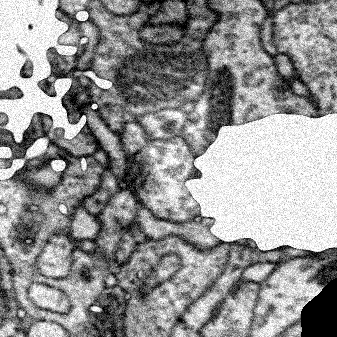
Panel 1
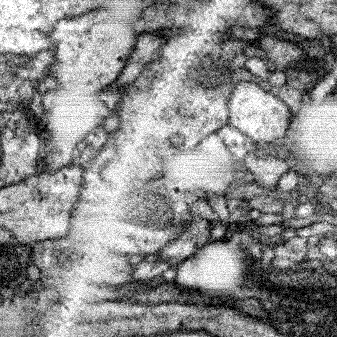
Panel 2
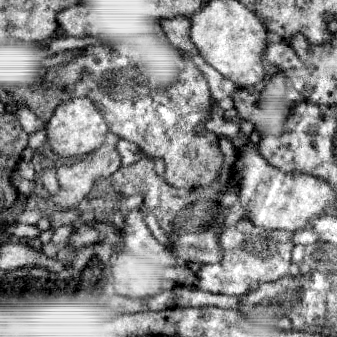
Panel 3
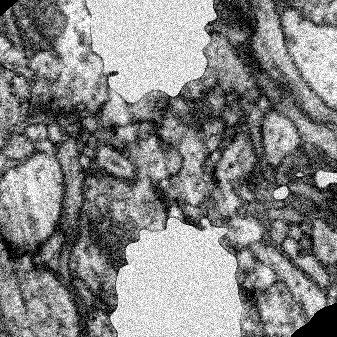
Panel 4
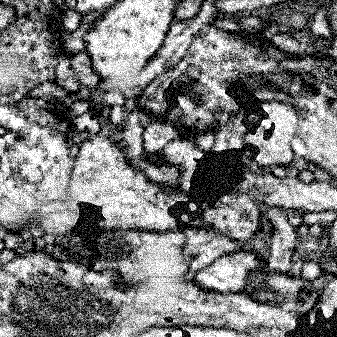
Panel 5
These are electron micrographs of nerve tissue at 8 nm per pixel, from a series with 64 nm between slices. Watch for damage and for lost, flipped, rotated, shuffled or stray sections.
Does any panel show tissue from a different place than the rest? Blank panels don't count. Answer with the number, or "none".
1

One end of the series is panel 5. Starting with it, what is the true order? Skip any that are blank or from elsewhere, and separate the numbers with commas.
5, 4, 3, 2

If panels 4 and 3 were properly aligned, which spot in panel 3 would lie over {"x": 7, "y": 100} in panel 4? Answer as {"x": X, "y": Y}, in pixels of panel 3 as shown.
{"x": 317, "y": 78}

